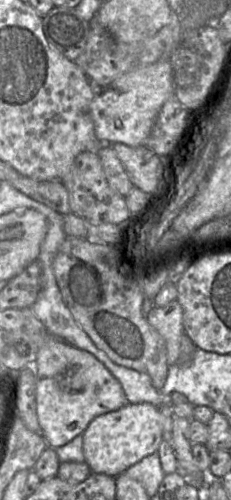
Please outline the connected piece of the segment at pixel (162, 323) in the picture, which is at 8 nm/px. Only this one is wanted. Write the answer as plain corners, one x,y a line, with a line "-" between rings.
174,300
164,307
154,307
147,319
166,343
168,365
176,364
180,358
182,337
185,334
180,303

